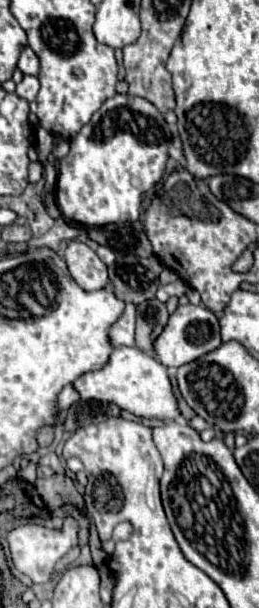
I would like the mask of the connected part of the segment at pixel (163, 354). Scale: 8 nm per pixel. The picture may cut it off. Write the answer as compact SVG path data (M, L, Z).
M178 306L174 314L170 314L168 324L160 332L160 336L154 340L154 352L160 360L160 364L168 368L180 368L182 364L194 362L200 356L216 350L220 346L220 326L214 312L210 312L206 306Z

